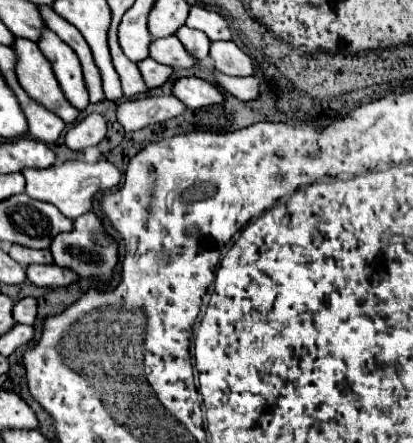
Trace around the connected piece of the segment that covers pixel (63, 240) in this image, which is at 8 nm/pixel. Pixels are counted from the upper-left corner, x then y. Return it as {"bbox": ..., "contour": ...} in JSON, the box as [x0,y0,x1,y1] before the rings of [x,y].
{"bbox":[51,213,117,283],"contour":[[[85,213],[79,219],[73,219],[73,229],[67,233],[55,235],[51,241],[51,253],[55,263],[61,267],[71,267],[81,277],[95,277],[103,283],[109,283],[111,271],[117,265],[117,243],[103,231],[101,221],[95,217],[95,213]]]}

